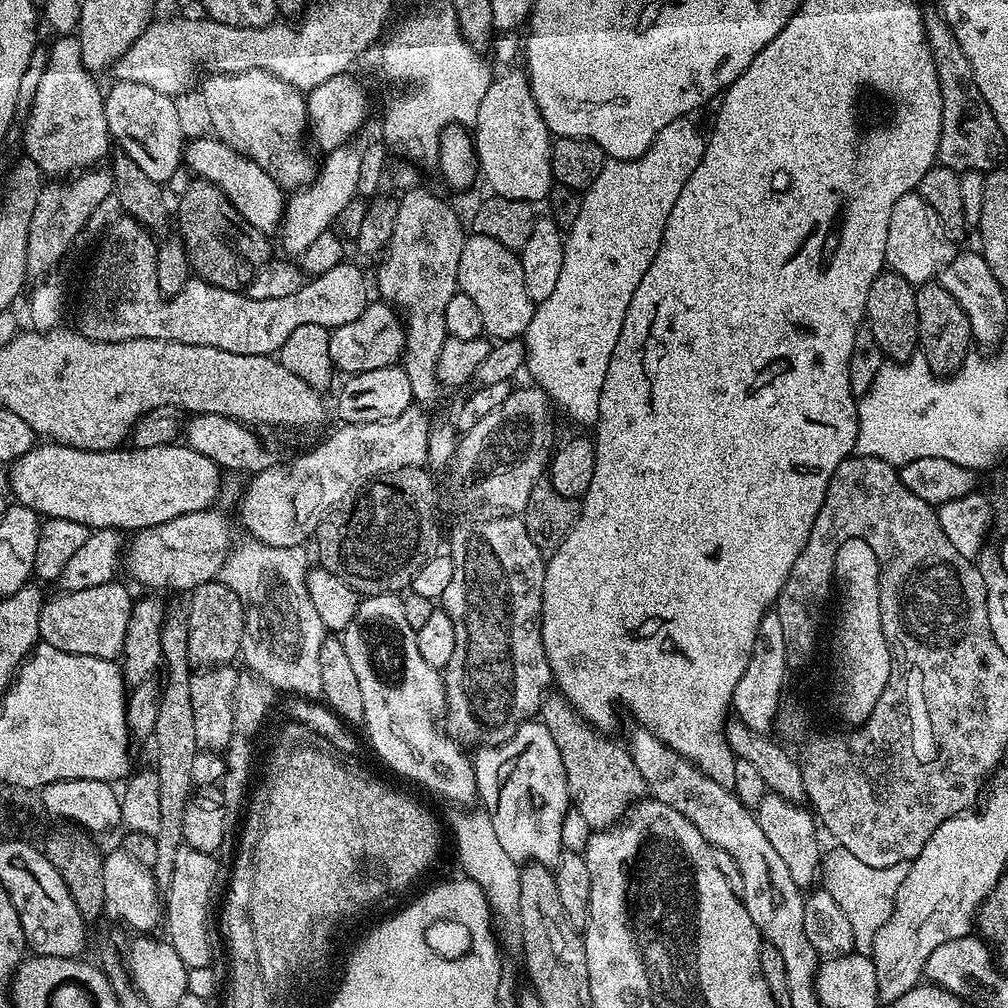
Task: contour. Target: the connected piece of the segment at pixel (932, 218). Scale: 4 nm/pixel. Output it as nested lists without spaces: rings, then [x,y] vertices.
[[[919,191],[908,192],[898,198],[898,202],[894,202],[894,210],[890,210],[885,265],[913,286],[935,281],[944,267],[952,263],[954,255],[954,247],[940,224],[943,224],[941,216],[920,197]]]

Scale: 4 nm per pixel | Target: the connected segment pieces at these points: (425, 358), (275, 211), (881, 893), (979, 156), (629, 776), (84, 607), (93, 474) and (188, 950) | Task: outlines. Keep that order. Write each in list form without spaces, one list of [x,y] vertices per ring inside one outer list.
[[[412,188],[399,197],[393,236],[382,252],[384,261],[376,268],[376,284],[374,280],[375,291],[376,288],[380,291],[379,299],[391,304],[402,317],[402,367],[410,378],[412,399],[420,406],[429,406],[442,393],[436,370],[438,354],[442,354],[442,346],[449,337],[446,302],[450,302],[458,290],[458,258],[462,258],[462,246],[466,239],[466,228],[464,232],[455,210],[425,188]]]
[[[215,135],[200,136],[197,140],[189,139],[184,149],[183,163],[193,173],[193,177],[208,180],[222,194],[226,194],[228,201],[254,226],[254,230],[265,234],[274,234],[281,231],[281,220],[284,217],[286,201],[285,189],[281,188],[279,182],[258,162],[254,162],[249,156],[243,156],[238,150],[234,150],[226,142],[216,139]]]
[[[839,846],[825,851],[822,856],[822,888],[828,891],[834,901],[838,902],[850,922],[854,934],[855,951],[862,956],[871,956],[874,938],[878,930],[886,922],[886,918],[892,913],[892,907],[896,901],[898,888],[906,879],[908,864],[895,864],[879,868],[878,866],[866,866],[866,862],[854,858],[850,850]]]
[[[925,7],[924,13],[924,33],[930,46],[930,54],[934,58],[934,66],[938,70],[938,86],[942,90],[942,134],[940,135],[940,155],[939,163],[948,168],[951,172],[993,172],[994,169],[1001,167],[1004,156],[1004,144],[1006,137],[998,126],[986,98],[982,98],[982,90],[974,82],[974,70],[970,70],[970,62],[966,54],[958,46],[958,38],[950,30],[946,22],[943,11],[939,7]]]
[[[545,695],[539,715],[554,736],[558,754],[562,754],[571,807],[576,808],[582,818],[586,818],[592,830],[603,830],[621,823],[629,809],[646,796],[644,779],[638,766],[634,766],[634,758],[628,753],[627,747],[623,743],[615,744],[607,740],[604,737],[607,735],[593,728],[565,696]]]
[[[120,582],[90,586],[90,590],[60,592],[53,600],[45,599],[40,610],[40,637],[43,643],[58,646],[66,654],[86,654],[94,658],[116,660],[123,653],[126,626],[134,596]]]
[[[40,442],[10,465],[10,483],[15,503],[34,510],[41,518],[66,518],[70,522],[85,524],[89,530],[153,528],[182,514],[207,512],[215,505],[212,503],[220,492],[220,476],[222,469],[213,460],[206,458],[206,454],[198,454],[198,450],[189,448],[184,442],[149,448],[121,446],[110,452],[87,452],[81,448],[72,448],[69,444]]]
[[[183,846],[178,850],[174,863],[174,874],[171,875],[170,886],[166,891],[166,901],[162,906],[162,932],[165,932],[166,943],[174,950],[178,950],[178,958],[189,969],[206,967],[212,961],[212,940],[208,937],[208,907],[212,904],[212,887],[216,884],[216,859],[210,852],[194,850]]]

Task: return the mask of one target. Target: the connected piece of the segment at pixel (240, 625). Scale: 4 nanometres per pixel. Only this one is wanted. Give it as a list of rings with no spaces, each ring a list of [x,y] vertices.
[[[214,579],[191,589],[191,596],[192,601],[186,607],[189,624],[188,658],[190,664],[197,669],[231,665],[232,659],[237,659],[240,656],[240,643],[244,633],[244,607],[238,598],[238,594],[234,594],[234,590],[227,588],[219,579]]]

